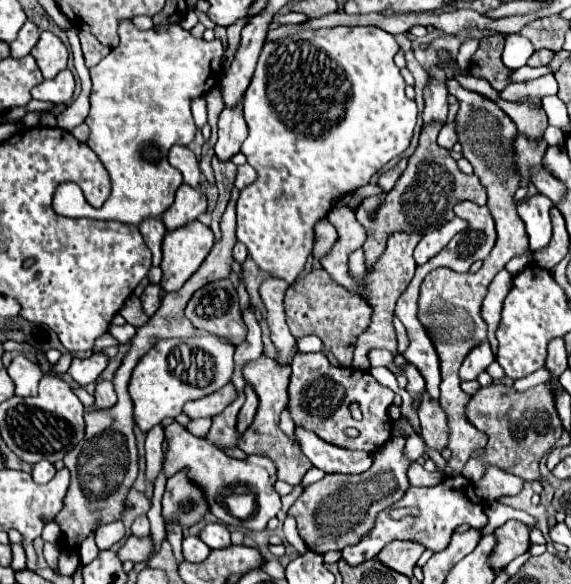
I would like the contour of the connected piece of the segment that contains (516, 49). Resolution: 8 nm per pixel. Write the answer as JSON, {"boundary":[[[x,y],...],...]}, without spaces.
{"boundary":[[[510,34],[510,36],[506,36],[506,48],[504,48],[502,60],[508,68],[518,70],[526,64],[526,60],[532,56],[532,52],[534,52],[534,48],[528,38],[522,38],[518,34]]]}

